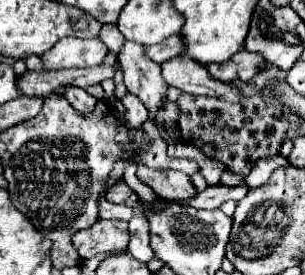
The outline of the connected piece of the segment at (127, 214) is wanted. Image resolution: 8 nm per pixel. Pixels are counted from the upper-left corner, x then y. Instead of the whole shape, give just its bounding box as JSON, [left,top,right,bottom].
[98,186,133,221]

